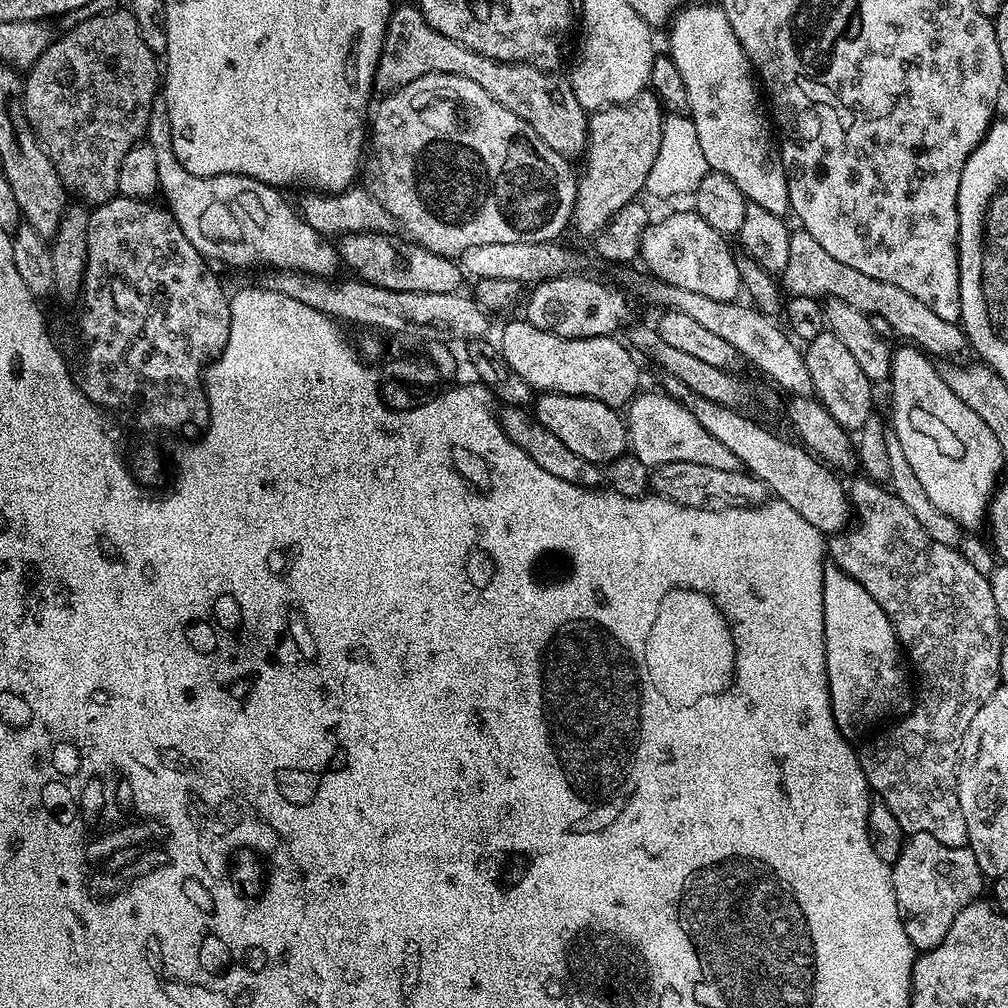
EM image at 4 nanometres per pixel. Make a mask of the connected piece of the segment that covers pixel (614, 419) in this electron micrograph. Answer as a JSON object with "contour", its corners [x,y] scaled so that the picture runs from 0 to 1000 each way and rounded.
{"contour":[[[553,389],[535,390],[530,397],[531,403],[532,420],[542,423],[542,427],[551,431],[564,446],[569,446],[569,450],[574,450],[585,458],[602,462],[624,447],[623,422],[620,414],[612,406],[601,403],[589,395]]]}

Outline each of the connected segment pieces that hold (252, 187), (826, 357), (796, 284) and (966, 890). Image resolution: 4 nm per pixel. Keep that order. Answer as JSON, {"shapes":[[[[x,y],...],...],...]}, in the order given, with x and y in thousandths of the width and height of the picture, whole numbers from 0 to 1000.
{"shapes":[[[[162,97],[151,102],[145,142],[153,149],[157,165],[158,189],[163,190],[162,201],[177,220],[181,232],[207,260],[227,262],[230,266],[254,266],[266,262],[270,268],[306,270],[310,274],[329,276],[339,259],[328,237],[312,228],[282,199],[283,191],[247,175],[193,175],[177,161],[169,133],[167,106]]],[[[818,327],[815,331],[812,331],[812,335],[801,338],[797,352],[800,366],[803,367],[807,379],[808,393],[823,411],[823,415],[827,415],[831,423],[842,427],[851,427],[855,424],[859,415],[867,409],[865,403],[867,381],[855,371],[843,347],[839,347],[839,343],[826,329]]],[[[797,228],[787,229],[783,236],[783,260],[776,271],[776,286],[786,294],[833,296],[835,300],[847,304],[847,308],[861,313],[879,315],[886,330],[897,336],[894,338],[904,339],[922,354],[948,353],[958,345],[956,326],[951,320],[931,315],[931,312],[927,312],[919,300],[911,300],[911,296],[907,296],[907,292],[899,292],[895,284],[863,276],[863,272],[855,272],[855,268],[847,268],[847,264],[835,264],[831,256],[823,256],[823,252],[819,252],[819,248],[815,248],[815,244],[812,244],[812,240],[808,240],[808,236]]],[[[906,825],[895,839],[888,857],[884,858],[887,891],[891,895],[891,907],[899,923],[899,931],[909,939],[910,945],[916,946],[927,942],[942,919],[958,899],[973,892],[978,876],[976,865],[970,859],[963,841],[947,841],[931,835],[923,827]]]]}

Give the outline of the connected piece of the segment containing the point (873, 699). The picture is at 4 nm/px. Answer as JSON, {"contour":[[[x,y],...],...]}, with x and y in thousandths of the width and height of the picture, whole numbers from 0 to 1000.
{"contour":[[[824,558],[817,561],[815,605],[823,700],[827,718],[833,721],[833,725],[842,732],[848,732],[856,722],[880,710],[904,706],[907,683],[893,635],[883,613],[879,613],[879,605],[863,593],[857,581],[847,577],[843,569]]]}

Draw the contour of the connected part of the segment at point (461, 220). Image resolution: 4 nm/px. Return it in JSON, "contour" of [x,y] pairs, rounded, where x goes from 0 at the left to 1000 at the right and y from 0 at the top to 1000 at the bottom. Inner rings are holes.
{"contour":[[[428,71],[419,77],[411,77],[411,81],[403,81],[395,89],[384,92],[377,104],[372,104],[371,114],[367,119],[367,154],[363,159],[363,171],[365,167],[365,180],[363,186],[374,200],[389,214],[394,223],[402,226],[404,233],[412,241],[420,243],[428,250],[434,250],[437,254],[455,256],[462,248],[470,244],[482,244],[484,240],[538,240],[543,242],[551,239],[552,234],[560,225],[564,225],[567,216],[567,205],[571,203],[571,180],[572,172],[567,172],[564,160],[558,153],[546,149],[530,129],[514,113],[506,113],[502,105],[494,105],[474,81],[466,81],[466,77],[458,77],[454,73],[438,73]]]}

